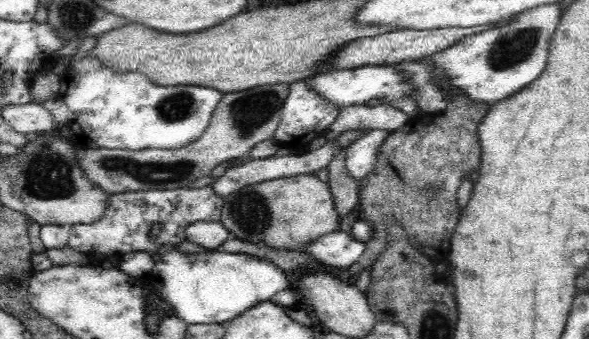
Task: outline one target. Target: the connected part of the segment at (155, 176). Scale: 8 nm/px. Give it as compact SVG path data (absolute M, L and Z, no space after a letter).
M273 83L261 85L237 93L229 93L217 105L209 127L205 133L181 147L181 149L145 149L145 151L125 151L125 149L89 149L75 147L77 165L83 175L101 187L109 195L125 195L135 191L159 191L159 189L183 189L187 183L211 175L211 171L223 161L233 161L249 155L257 143L275 137L275 131L283 117L285 101L291 93L291 85Z

